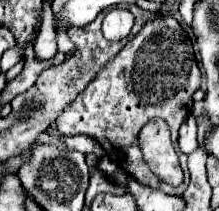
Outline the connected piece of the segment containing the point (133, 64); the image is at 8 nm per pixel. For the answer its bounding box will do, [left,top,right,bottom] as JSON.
[56,16,202,195]

